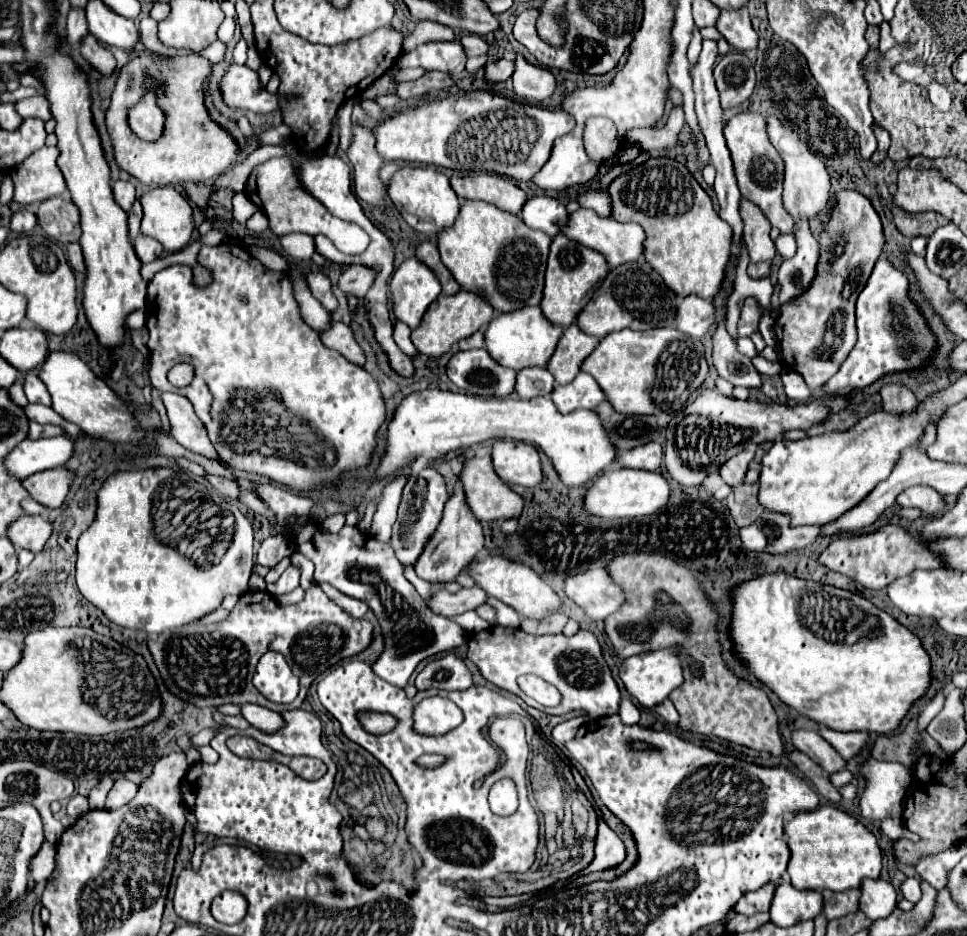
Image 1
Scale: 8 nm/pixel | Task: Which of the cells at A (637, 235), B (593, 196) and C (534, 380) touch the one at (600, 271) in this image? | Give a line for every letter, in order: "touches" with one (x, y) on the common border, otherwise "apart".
A: touches (588, 247)
B: apart
C: apart

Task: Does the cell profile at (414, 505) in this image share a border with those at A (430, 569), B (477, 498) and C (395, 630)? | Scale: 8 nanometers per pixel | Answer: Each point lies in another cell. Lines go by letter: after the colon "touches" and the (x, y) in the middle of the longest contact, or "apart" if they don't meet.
A: touches (433, 532)
B: apart
C: touches (395, 556)

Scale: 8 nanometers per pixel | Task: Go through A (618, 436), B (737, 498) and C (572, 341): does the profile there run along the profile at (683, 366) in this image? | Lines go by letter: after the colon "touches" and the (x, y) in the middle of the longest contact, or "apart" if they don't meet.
A: touches (628, 413)
B: apart
C: touches (588, 355)

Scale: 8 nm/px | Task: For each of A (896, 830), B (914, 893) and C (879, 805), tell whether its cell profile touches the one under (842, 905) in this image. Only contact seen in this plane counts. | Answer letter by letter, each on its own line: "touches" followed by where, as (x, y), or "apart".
A: apart
B: apart
C: apart

